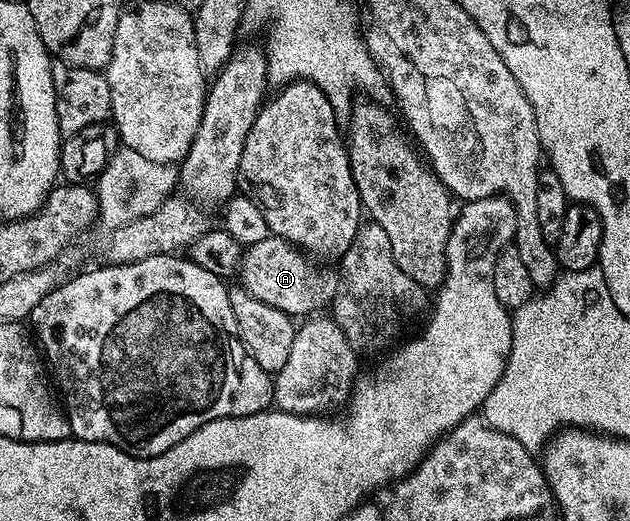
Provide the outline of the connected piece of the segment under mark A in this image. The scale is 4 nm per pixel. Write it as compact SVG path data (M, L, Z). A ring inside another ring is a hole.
M270 235L244 248L243 258L239 260L237 281L242 289L253 295L253 299L261 299L261 303L269 303L269 307L277 307L277 311L285 311L293 319L303 319L322 310L319 309L322 305L330 306L341 284L340 274L336 270L334 273L327 269L331 267L318 269L310 263L307 253L283 238Z

